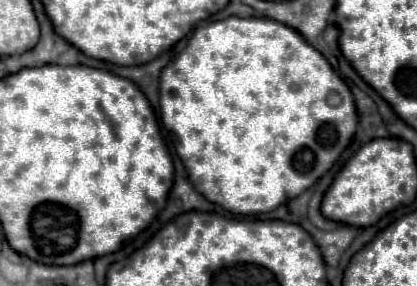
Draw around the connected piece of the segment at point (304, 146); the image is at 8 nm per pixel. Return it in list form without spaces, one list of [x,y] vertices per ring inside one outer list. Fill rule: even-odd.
[[[226,17],[220,21],[208,21],[202,23],[194,35],[188,41],[188,47],[162,71],[160,75],[160,113],[162,113],[162,123],[168,131],[172,131],[178,137],[178,157],[182,159],[188,177],[192,181],[192,185],[212,203],[224,207],[230,213],[236,215],[254,215],[254,213],[268,213],[274,211],[278,205],[282,205],[288,199],[298,197],[300,193],[304,193],[308,187],[312,187],[320,175],[324,175],[340,157],[340,153],[348,147],[352,135],[356,133],[356,125],[358,125],[358,113],[356,113],[356,105],[354,105],[354,97],[348,89],[348,85],[342,81],[342,77],[332,69],[332,65],[326,61],[326,57],[314,49],[304,37],[302,33],[298,33],[296,29],[268,19],[268,17]]]

